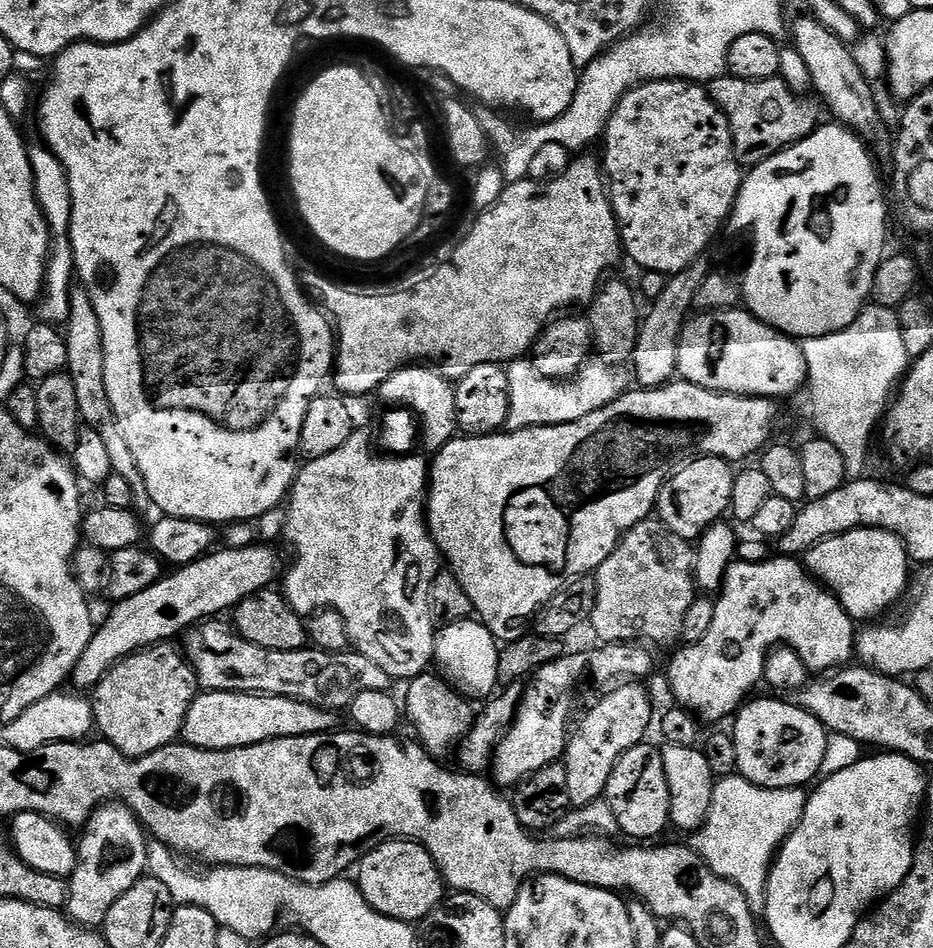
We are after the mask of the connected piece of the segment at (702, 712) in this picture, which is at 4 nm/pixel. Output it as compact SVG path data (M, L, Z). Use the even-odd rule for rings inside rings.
M783 554L758 562L737 559L724 575L715 600L708 629L668 664L668 688L676 699L673 701L701 721L724 720L728 715L729 719L739 712L753 695L751 692L755 690L756 683L759 685L763 681L764 662L768 653L777 646L793 648L812 674L828 674L853 663L857 625L840 601L809 573L799 559Z

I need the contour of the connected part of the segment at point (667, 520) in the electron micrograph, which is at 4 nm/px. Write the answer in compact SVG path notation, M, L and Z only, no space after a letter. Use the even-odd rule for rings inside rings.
M697 455L681 464L684 465L681 468L679 465L660 487L654 512L660 523L666 525L671 532L692 542L717 523L723 517L720 516L723 512L725 515L729 511L728 480L734 475L734 468L720 456Z

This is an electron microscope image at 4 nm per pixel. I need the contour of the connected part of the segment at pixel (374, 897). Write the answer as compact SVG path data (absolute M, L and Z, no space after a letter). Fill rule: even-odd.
M389 838L377 843L360 857L355 872L354 879L369 906L378 910L378 914L386 914L395 920L419 922L429 916L446 896L446 885L436 863L415 840Z

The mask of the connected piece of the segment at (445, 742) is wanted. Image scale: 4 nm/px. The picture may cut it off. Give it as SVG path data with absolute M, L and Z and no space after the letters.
M425 670L419 676L407 681L408 693L402 696L402 708L406 720L412 723L415 739L432 757L444 758L448 751L455 749L474 723L473 705L459 696L444 680L432 670Z

